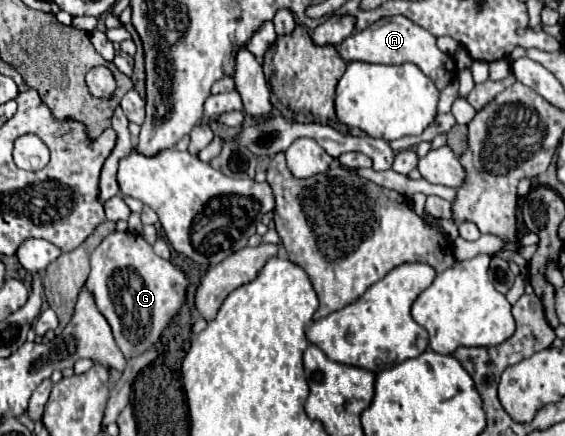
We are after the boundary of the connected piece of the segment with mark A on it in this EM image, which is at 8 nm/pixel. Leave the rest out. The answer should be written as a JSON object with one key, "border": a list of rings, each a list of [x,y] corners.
{"border":[[[386,17],[376,21],[364,31],[352,33],[348,39],[344,39],[338,47],[340,57],[350,63],[350,61],[366,61],[366,63],[414,63],[418,65],[424,75],[428,75],[438,89],[444,89],[454,77],[456,77],[456,61],[452,61],[450,55],[442,53],[436,47],[436,37],[430,35],[426,29],[418,27],[406,17]]]}

